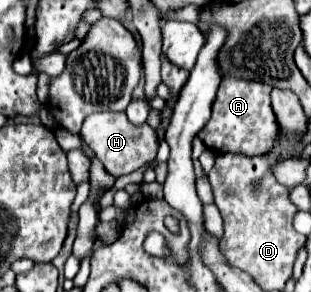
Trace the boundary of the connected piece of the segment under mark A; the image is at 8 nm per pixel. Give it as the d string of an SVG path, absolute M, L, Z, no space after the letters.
M224 77L212 105L212 117L198 137L214 153L228 153L228 151L244 155L268 153L278 141L278 123L270 107L270 91L272 87L260 81Z

